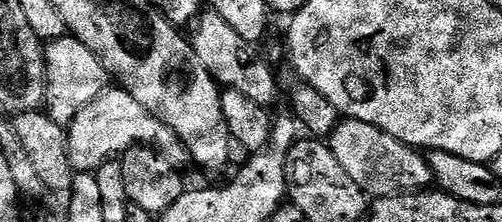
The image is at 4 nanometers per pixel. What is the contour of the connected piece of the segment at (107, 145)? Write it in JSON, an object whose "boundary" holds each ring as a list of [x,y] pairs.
{"boundary":[[[121,87],[107,88],[95,101],[88,103],[74,117],[66,134],[67,155],[71,167],[80,173],[94,173],[104,162],[117,158],[133,145],[149,145],[176,167],[187,164],[188,154],[182,140],[160,119],[156,119],[132,95]]]}

